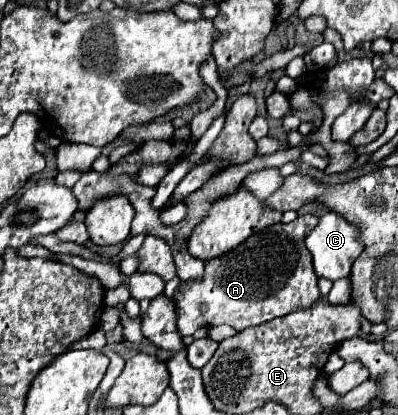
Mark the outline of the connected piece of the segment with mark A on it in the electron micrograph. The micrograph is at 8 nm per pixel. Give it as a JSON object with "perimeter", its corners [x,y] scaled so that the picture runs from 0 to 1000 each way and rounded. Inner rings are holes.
{"perimeter":[[[623,576],[588,595],[583,605],[538,619],[518,634],[508,672],[452,682],[437,725],[447,759],[447,807],[452,817],[487,807],[497,788],[548,788],[578,783],[593,798],[613,798],[618,788],[668,778],[693,764],[714,764],[749,745],[774,745],[804,720],[799,663],[784,648],[784,614],[764,586],[623,586]]]}

